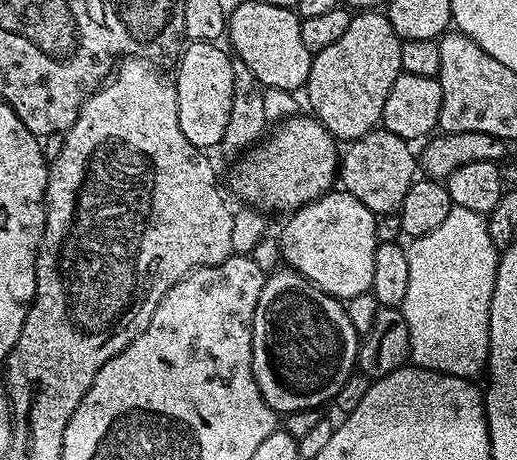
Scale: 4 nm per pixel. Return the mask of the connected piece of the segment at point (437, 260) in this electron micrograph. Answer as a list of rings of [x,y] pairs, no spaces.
[[[451,206],[448,217],[444,217],[444,222],[440,224],[440,229],[432,229],[432,233],[424,233],[424,237],[413,240],[406,247],[406,256],[408,293],[404,293],[400,310],[408,325],[409,362],[426,371],[439,371],[461,379],[477,380],[477,375],[487,370],[490,357],[488,317],[500,258],[496,245],[492,245],[492,237],[488,237],[486,216],[472,213],[472,209]]]

